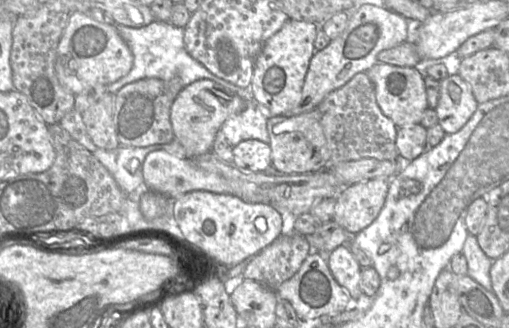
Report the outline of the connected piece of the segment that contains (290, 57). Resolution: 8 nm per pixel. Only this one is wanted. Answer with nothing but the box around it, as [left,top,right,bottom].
[249,19,320,116]

